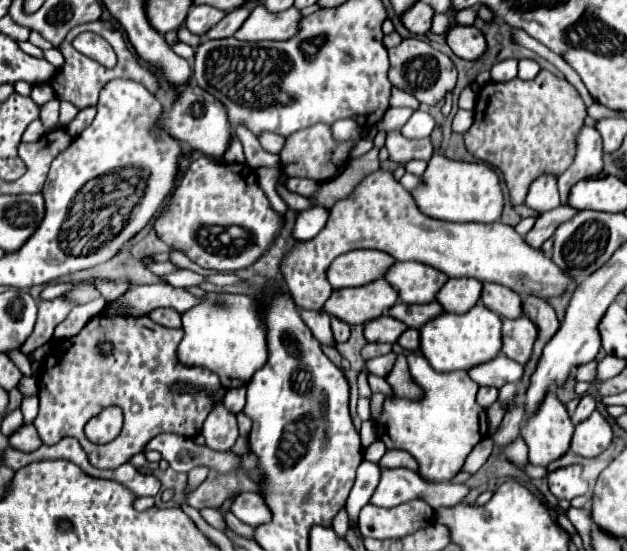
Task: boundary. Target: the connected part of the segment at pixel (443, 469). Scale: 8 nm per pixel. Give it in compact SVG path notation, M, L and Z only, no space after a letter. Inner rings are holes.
M419 352L407 355L411 377L423 387L423 401L409 399L385 399L383 415L377 421L377 437L387 449L405 449L419 463L419 475L427 481L443 483L451 481L463 467L471 449L487 435L485 409L477 405L475 395L479 385L467 375L467 371L439 373L431 369L427 359Z

